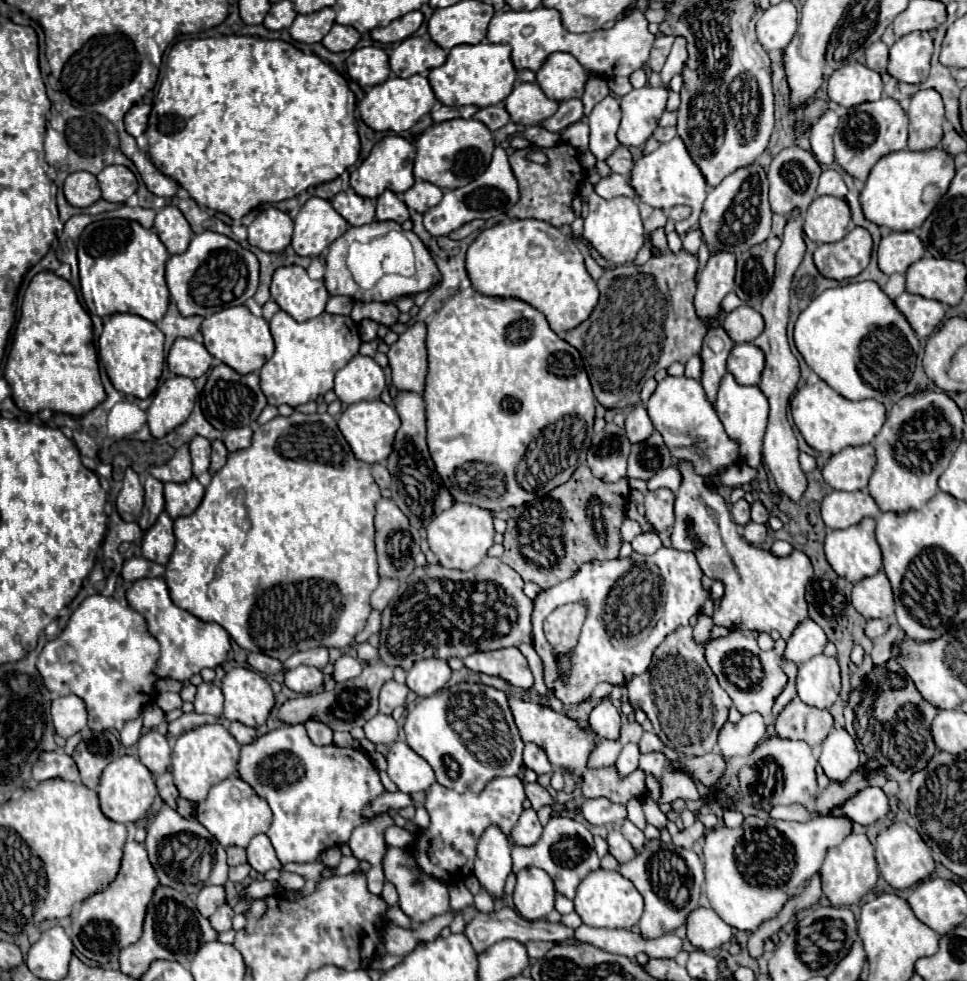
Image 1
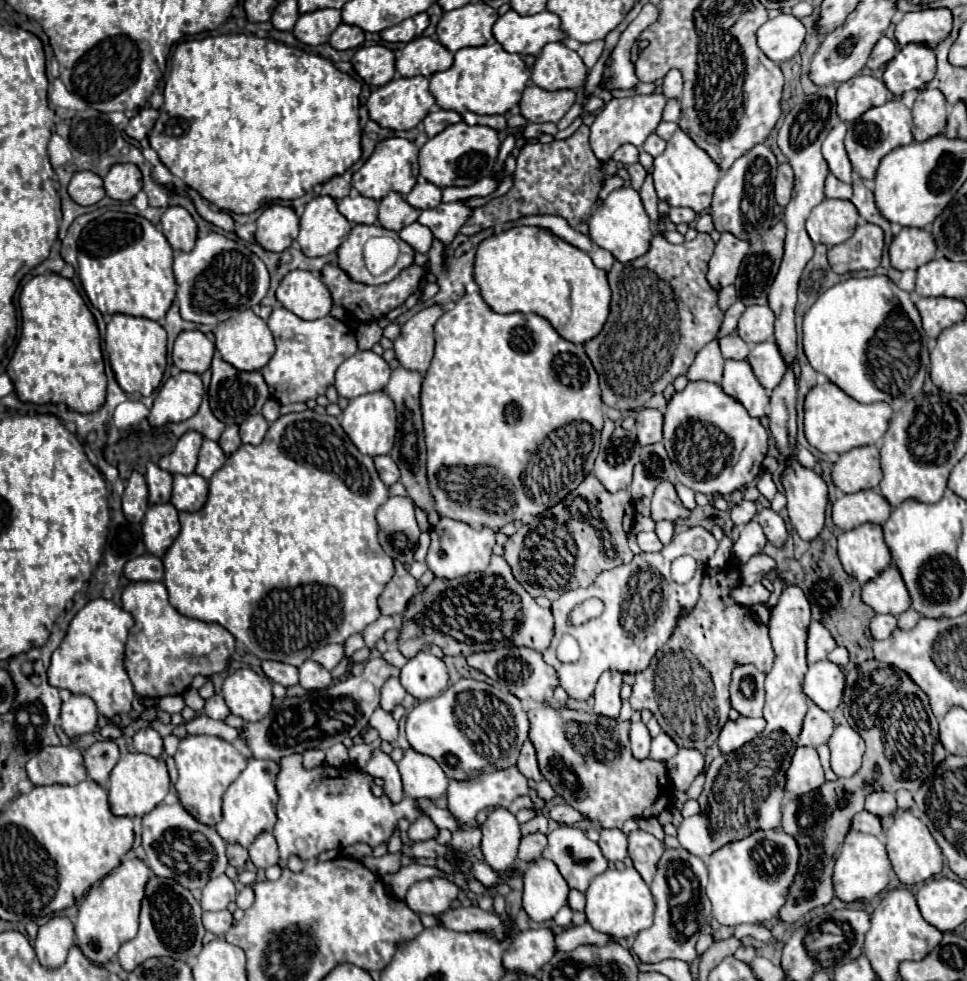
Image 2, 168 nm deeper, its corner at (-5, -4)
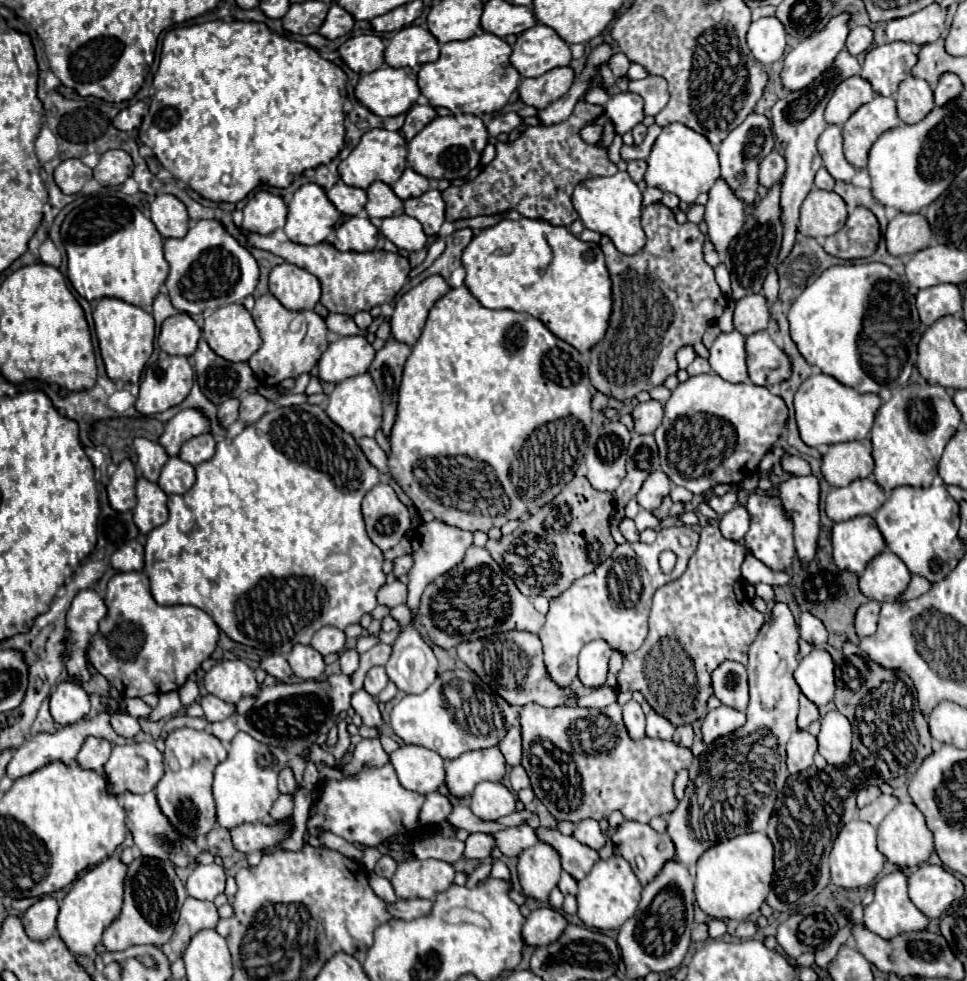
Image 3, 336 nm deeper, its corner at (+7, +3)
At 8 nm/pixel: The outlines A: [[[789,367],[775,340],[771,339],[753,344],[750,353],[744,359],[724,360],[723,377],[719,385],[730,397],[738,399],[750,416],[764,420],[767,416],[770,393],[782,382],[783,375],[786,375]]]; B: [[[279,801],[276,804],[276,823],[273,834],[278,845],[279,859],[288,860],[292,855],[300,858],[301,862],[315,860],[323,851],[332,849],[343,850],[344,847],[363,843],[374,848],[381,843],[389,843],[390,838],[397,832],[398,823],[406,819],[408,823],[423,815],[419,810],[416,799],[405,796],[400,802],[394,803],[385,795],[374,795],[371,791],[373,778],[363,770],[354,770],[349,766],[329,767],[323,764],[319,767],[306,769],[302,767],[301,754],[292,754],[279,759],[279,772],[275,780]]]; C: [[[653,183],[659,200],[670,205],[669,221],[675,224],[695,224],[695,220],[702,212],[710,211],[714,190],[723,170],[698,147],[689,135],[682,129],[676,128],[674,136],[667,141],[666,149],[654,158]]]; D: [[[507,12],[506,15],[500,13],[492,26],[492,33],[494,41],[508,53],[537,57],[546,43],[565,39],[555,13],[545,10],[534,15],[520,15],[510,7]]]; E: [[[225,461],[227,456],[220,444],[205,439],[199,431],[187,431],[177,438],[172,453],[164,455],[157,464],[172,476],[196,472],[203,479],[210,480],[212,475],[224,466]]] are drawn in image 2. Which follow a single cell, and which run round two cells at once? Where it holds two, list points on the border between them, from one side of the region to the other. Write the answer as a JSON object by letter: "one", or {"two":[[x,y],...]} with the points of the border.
{"A":{"two":[[745,358],[757,380],[769,393]]},"B":"one","C":{"two":[[670,207],[687,206],[698,214]]},"D":"one","E":{"two":[[205,439],[197,452],[195,471]]}}

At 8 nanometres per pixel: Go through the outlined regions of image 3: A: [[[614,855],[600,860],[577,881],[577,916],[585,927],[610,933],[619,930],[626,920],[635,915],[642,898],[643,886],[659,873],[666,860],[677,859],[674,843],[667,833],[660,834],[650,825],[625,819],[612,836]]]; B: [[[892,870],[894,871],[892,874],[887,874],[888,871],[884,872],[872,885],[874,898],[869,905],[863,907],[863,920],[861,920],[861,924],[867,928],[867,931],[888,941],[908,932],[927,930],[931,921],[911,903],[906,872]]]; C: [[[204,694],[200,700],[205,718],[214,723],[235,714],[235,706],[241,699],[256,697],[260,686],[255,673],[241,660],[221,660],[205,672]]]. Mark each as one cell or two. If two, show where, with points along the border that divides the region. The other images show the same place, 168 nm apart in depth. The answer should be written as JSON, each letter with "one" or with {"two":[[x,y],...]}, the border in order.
{"A":{"two":[[614,855],[619,855],[631,867],[633,874],[642,887]]},"B":"one","C":{"two":[[204,692],[209,692],[232,704]]}}

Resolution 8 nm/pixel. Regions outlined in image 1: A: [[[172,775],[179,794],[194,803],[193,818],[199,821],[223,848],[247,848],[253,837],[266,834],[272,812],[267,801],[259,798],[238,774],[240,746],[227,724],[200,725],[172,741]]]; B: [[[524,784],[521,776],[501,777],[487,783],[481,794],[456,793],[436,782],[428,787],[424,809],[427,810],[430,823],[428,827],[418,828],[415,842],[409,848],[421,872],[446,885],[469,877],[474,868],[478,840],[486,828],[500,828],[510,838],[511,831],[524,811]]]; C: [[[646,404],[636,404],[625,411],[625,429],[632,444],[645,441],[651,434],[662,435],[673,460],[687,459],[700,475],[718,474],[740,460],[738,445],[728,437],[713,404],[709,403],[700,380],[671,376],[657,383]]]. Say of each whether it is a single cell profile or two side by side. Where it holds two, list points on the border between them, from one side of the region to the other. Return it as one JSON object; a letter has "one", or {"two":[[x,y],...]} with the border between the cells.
{"A":{"two":[[236,775],[217,782],[207,792],[206,796],[195,804]]},"B":"one","C":{"two":[[646,404],[646,413],[656,432]]}}

